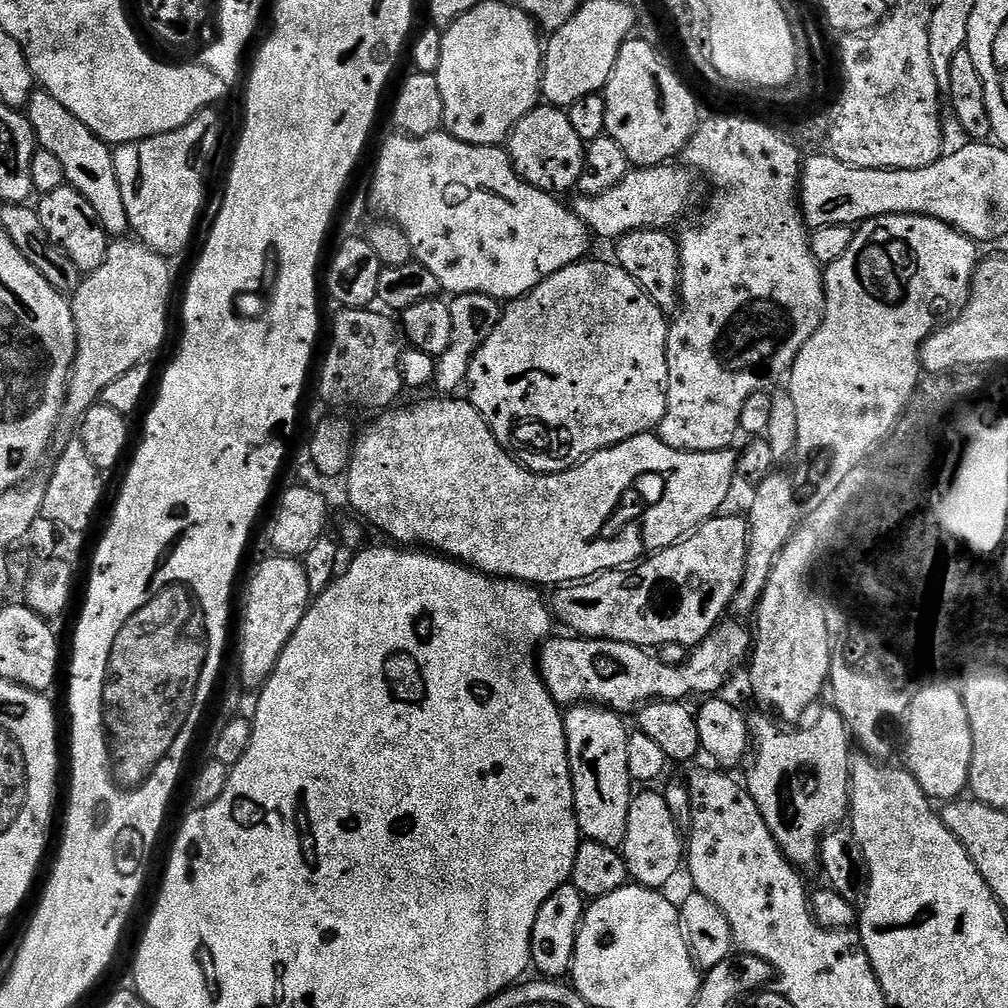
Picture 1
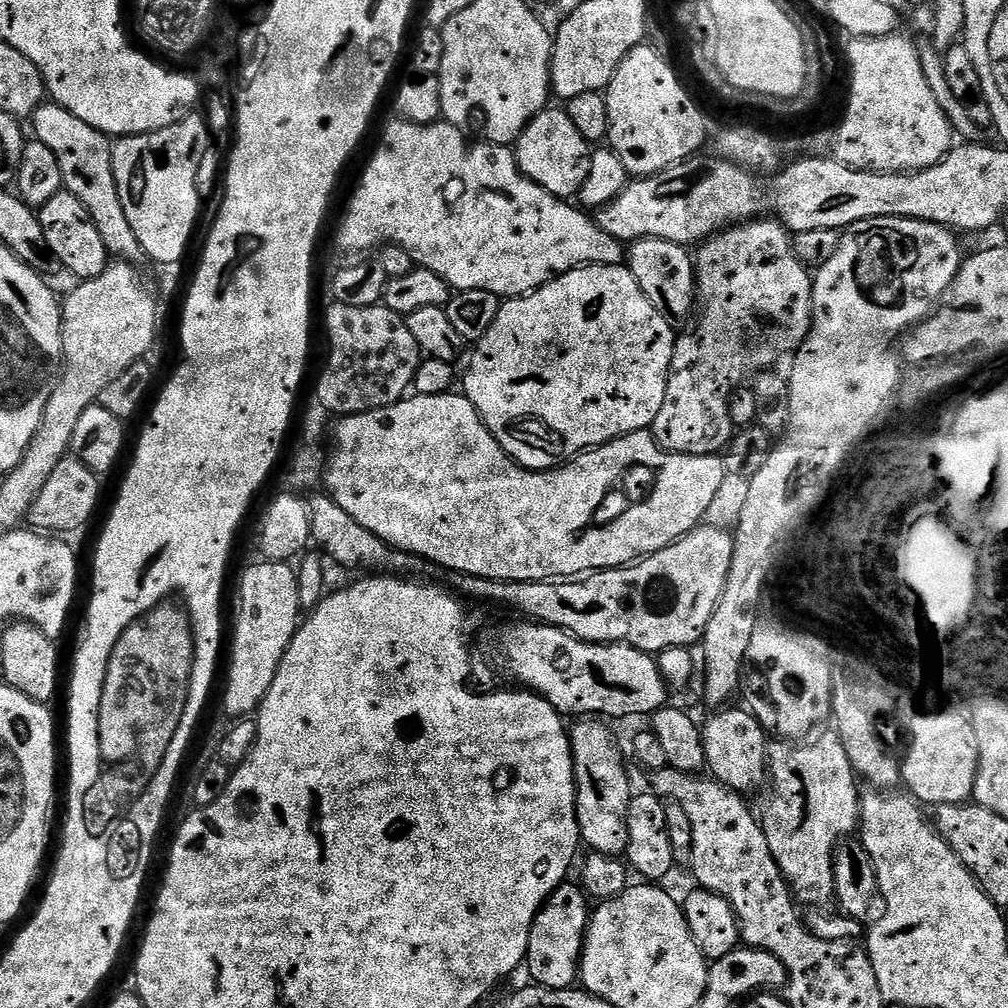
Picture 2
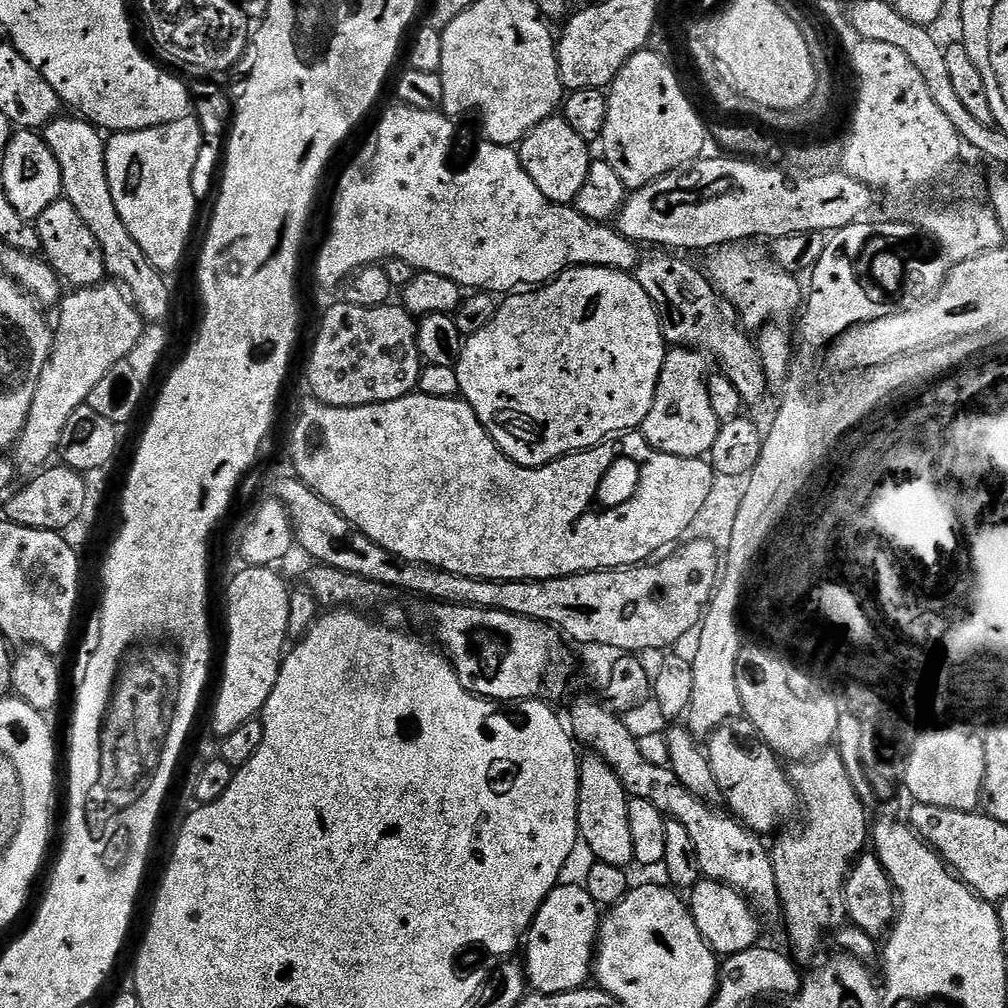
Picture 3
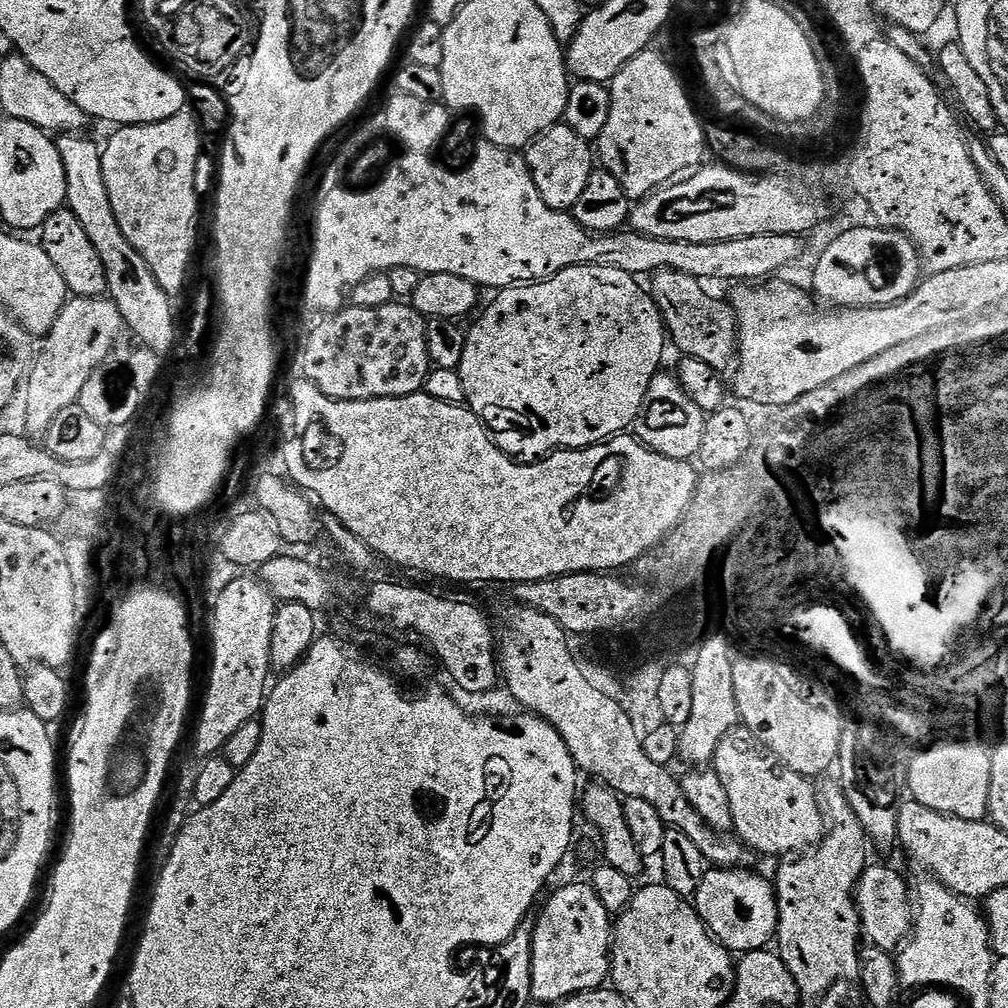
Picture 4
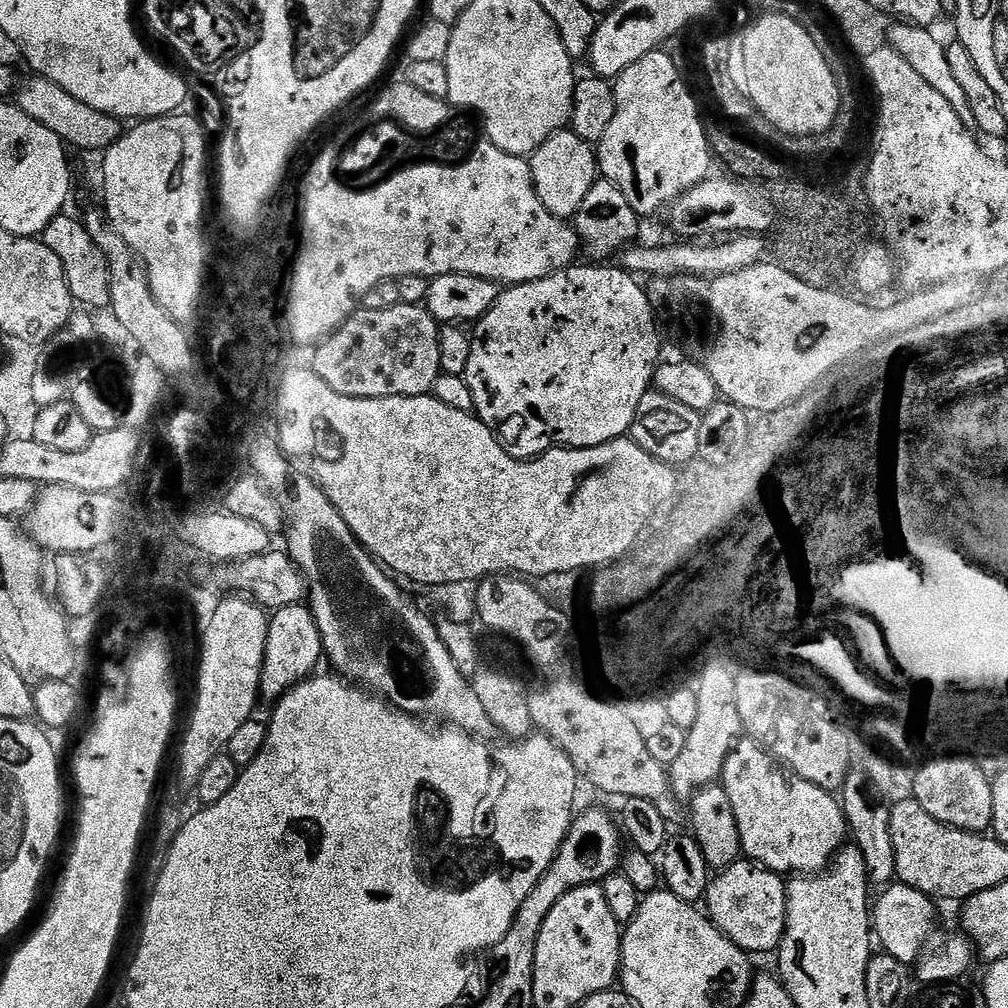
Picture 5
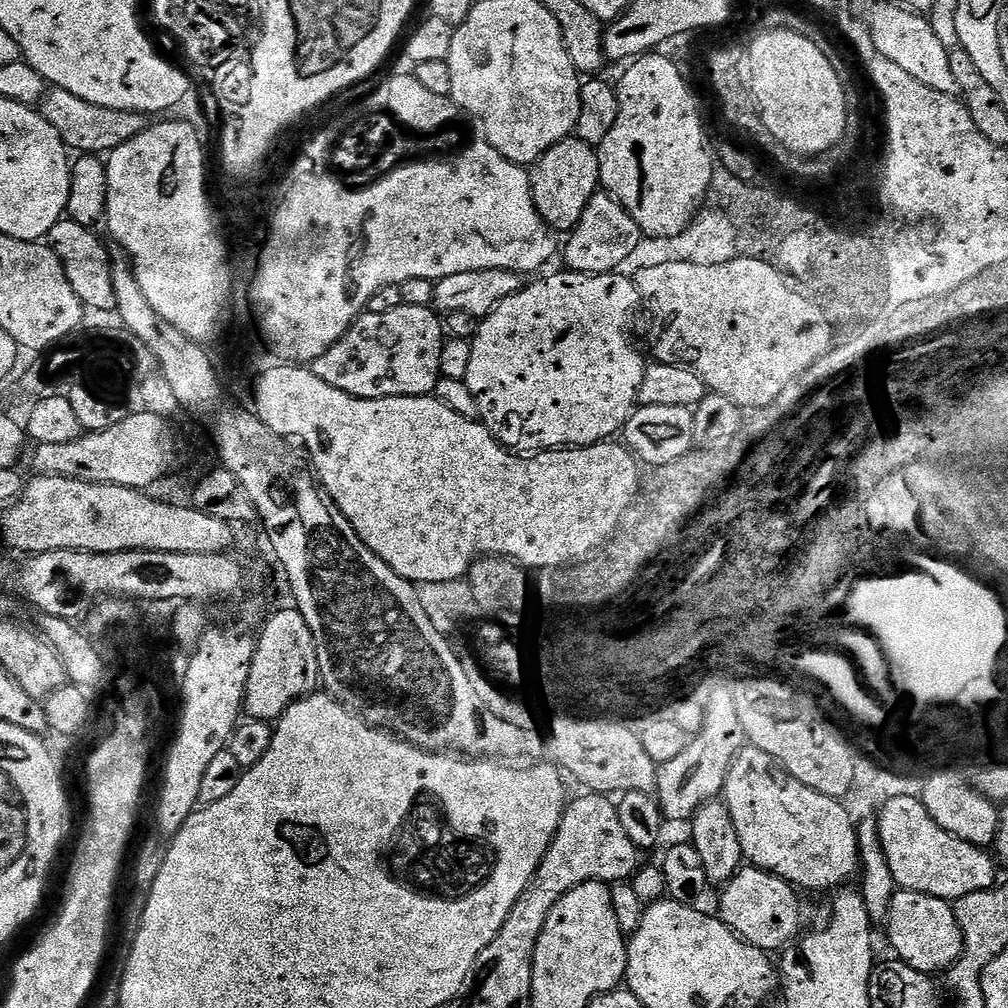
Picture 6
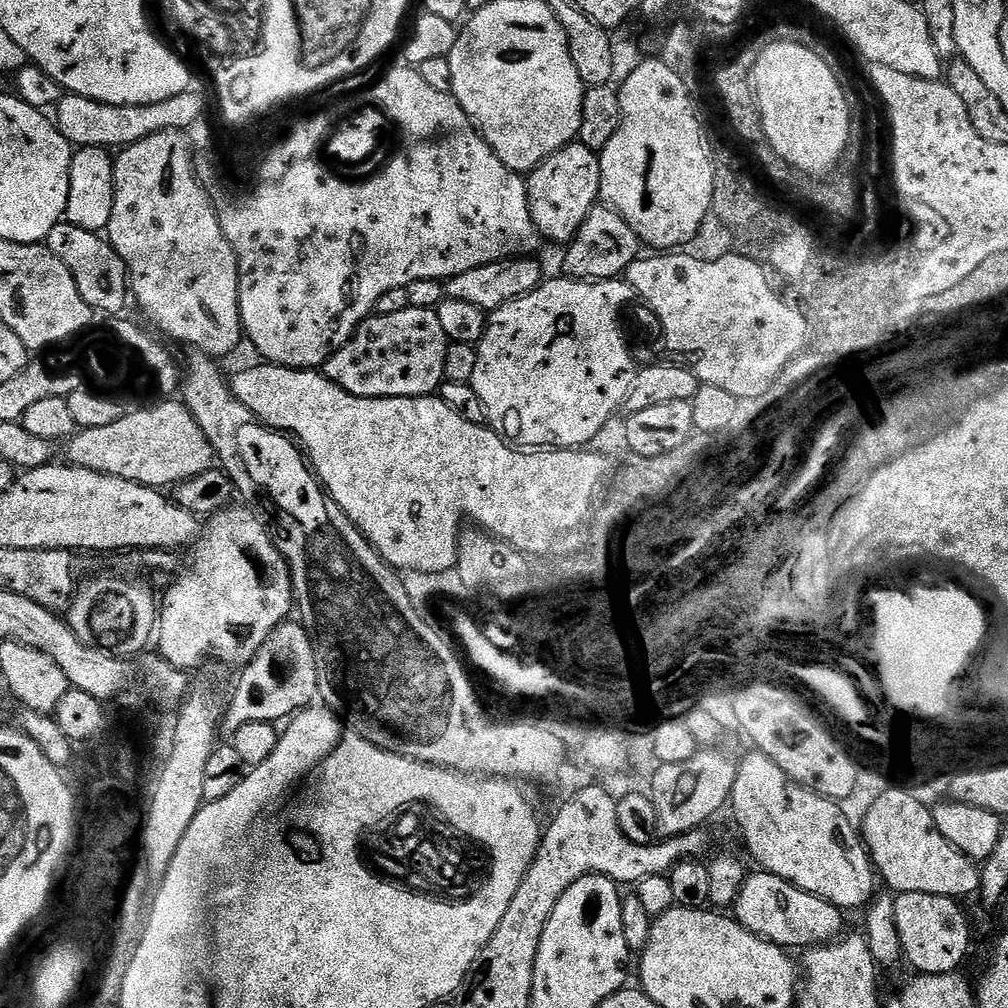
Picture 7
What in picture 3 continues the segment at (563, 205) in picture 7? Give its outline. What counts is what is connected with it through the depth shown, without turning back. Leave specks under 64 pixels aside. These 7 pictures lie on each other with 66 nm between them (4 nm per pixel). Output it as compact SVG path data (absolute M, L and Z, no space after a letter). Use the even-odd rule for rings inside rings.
M563 115L547 116L530 134L525 136L518 145L520 161L534 181L534 186L550 198L555 204L572 204L578 198L578 190L586 182L586 174L590 174L590 166L594 159L593 153L588 153L589 141L578 138L578 133L566 122Z

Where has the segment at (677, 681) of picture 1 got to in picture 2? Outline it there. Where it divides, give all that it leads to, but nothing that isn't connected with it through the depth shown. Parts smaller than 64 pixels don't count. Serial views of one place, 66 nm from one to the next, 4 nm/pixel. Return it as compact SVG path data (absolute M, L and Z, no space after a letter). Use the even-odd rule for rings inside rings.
M520 622L524 624L504 624L500 628L500 632L488 632L484 636L484 652L488 655L488 660L496 668L501 668L510 679L513 685L519 686L521 689L535 692L537 696L541 696L546 702L550 702L550 706L554 706L554 710L559 712L565 718L609 718L613 716L616 722L621 722L628 716L638 715L641 718L651 717L653 712L665 707L669 703L668 694L670 687L663 680L662 674L659 672L657 657L650 652L643 652L629 644L591 644L585 640L579 640L577 636L572 636L566 630L555 628L549 624L541 624L539 622Z

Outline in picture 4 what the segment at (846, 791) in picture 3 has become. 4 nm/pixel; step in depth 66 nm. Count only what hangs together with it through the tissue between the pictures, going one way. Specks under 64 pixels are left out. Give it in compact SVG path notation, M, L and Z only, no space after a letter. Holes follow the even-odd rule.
M843 787L823 789L822 804L826 809L829 821L836 820L836 825L829 827L824 839L815 848L788 858L774 875L776 901L780 921L776 927L775 947L782 962L786 962L786 970L794 974L794 982L798 982L798 990L805 1001L815 996L823 997L829 989L841 982L852 982L860 974L860 949L862 947L862 929L860 912L856 908L856 885L860 883L860 875L870 863L870 845L868 835L862 830L850 802L844 797Z

